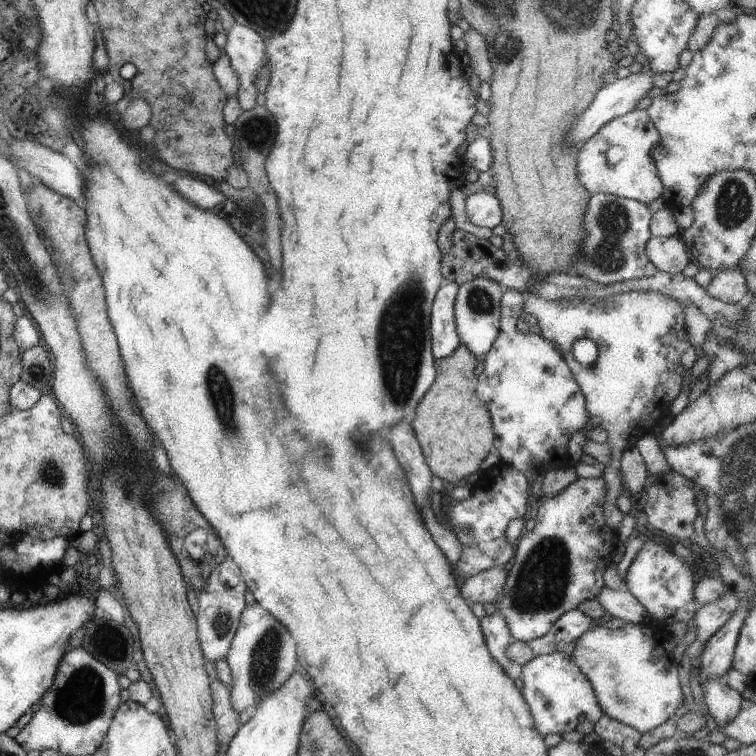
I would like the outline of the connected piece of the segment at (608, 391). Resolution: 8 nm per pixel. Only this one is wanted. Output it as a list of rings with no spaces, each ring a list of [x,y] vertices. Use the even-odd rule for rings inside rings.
[[[629,291],[605,296],[605,298],[563,298],[559,300],[545,300],[535,294],[528,294],[523,302],[523,314],[531,314],[536,318],[539,335],[555,346],[563,360],[567,363],[573,380],[579,385],[579,390],[585,399],[588,419],[593,427],[599,426],[608,434],[606,440],[611,450],[611,460],[602,470],[602,478],[607,488],[607,500],[603,502],[603,518],[605,524],[615,530],[619,528],[623,514],[617,509],[615,499],[623,492],[621,478],[619,478],[619,462],[626,447],[633,446],[635,438],[646,431],[652,431],[655,426],[668,416],[669,406],[683,382],[683,374],[696,361],[693,346],[689,344],[687,331],[683,324],[684,307],[659,292]],[[577,338],[589,338],[597,346],[597,360],[590,365],[582,365],[573,358],[571,345]]]

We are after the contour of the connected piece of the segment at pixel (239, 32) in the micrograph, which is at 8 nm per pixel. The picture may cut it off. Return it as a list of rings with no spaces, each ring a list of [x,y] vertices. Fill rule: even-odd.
[[[237,23],[225,33],[223,52],[240,78],[236,97],[242,111],[256,105],[256,90],[252,81],[266,63],[265,41],[251,28]]]

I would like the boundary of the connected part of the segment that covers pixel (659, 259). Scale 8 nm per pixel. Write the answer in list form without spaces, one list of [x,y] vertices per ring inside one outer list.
[[[649,237],[644,249],[647,258],[658,271],[673,275],[680,273],[691,261],[683,241],[676,237]]]

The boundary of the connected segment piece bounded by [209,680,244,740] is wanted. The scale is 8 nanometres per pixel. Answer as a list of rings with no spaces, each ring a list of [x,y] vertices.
[[[210,680],[211,700],[213,704],[212,715],[215,720],[217,731],[226,733],[227,737],[233,738],[235,732],[244,719],[231,708],[228,688],[219,680]]]

